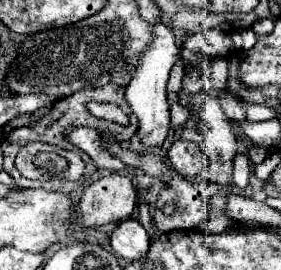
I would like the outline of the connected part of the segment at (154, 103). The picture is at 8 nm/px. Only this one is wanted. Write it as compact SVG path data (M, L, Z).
M157 24L153 30L155 30L153 46L149 46L147 54L143 54L143 58L127 86L127 92L125 92L125 100L139 120L137 136L145 148L159 148L169 134L170 110L167 96L165 96L165 88L167 88L169 72L171 72L173 64L179 60L179 52L181 52L181 46L177 46L177 40L175 40L175 30L169 24Z

